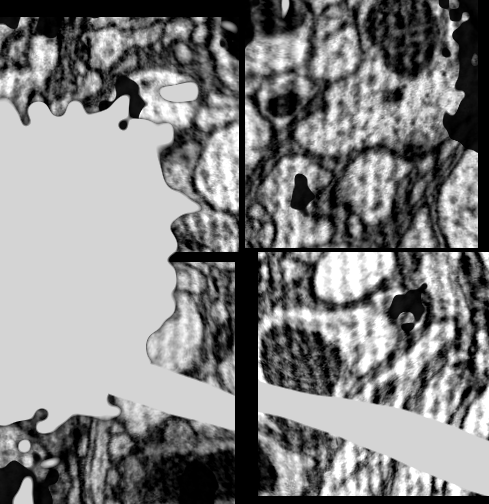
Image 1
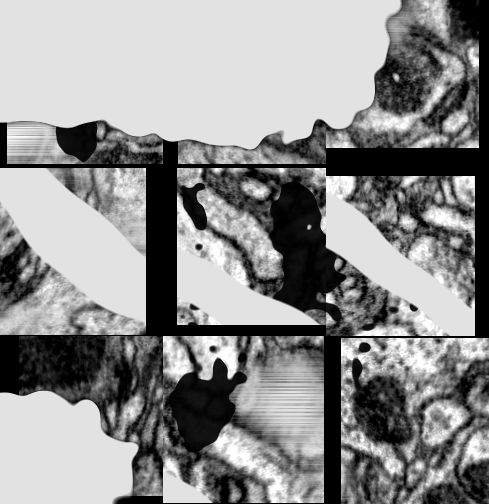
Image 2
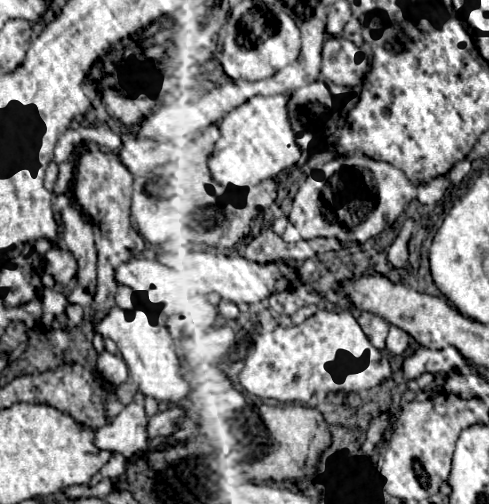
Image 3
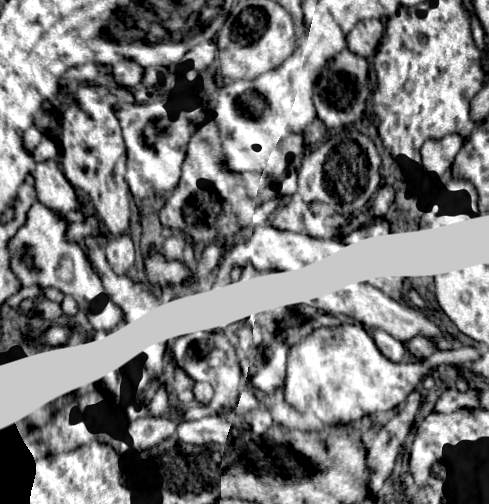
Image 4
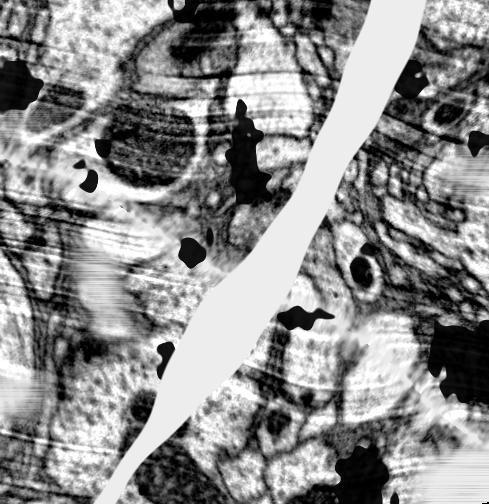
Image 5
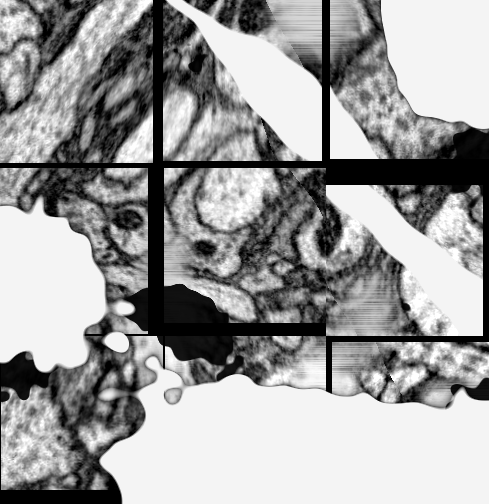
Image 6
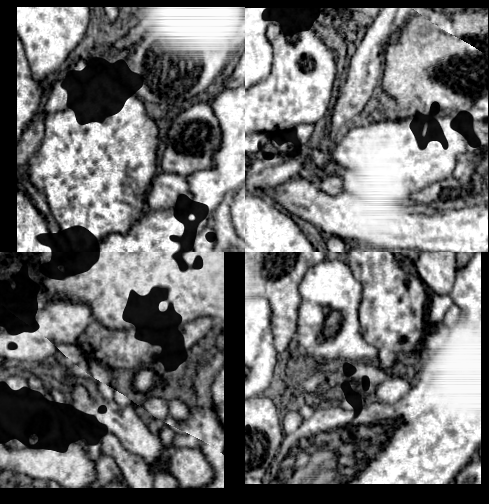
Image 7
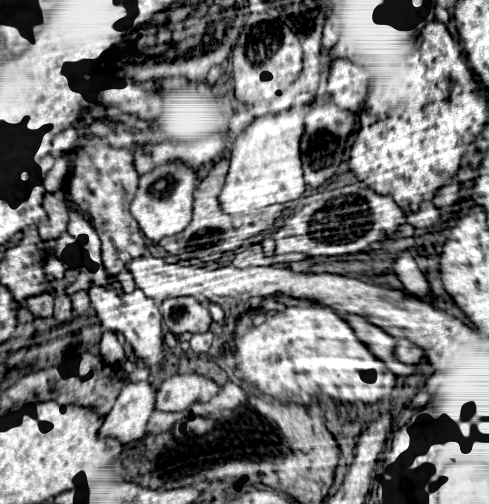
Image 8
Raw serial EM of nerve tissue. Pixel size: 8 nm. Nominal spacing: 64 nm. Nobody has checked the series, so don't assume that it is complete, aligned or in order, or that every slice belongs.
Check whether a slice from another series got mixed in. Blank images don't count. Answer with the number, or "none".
none

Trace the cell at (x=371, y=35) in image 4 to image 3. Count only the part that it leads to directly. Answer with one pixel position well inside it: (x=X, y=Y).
(x=345, y=64)

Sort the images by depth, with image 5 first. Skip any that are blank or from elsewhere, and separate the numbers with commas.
5, 1, 2, 6, 3, 8, 7, 4

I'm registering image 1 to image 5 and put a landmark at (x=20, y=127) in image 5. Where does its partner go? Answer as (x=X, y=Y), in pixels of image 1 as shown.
(x=419, y=370)

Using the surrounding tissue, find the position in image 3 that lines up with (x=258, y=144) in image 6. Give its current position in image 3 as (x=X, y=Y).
(x=278, y=107)

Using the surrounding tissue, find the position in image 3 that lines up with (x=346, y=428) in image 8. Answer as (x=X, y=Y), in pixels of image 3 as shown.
(x=349, y=414)

